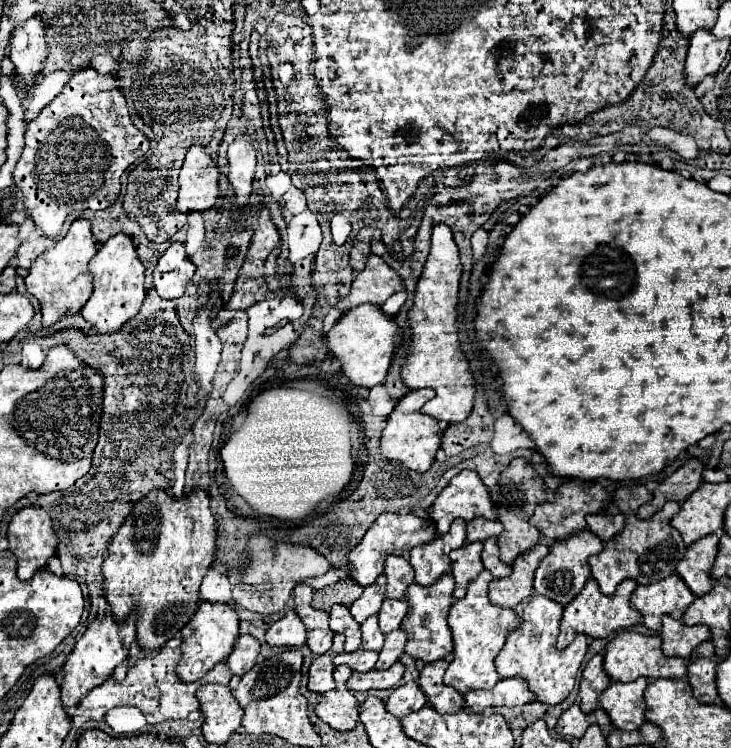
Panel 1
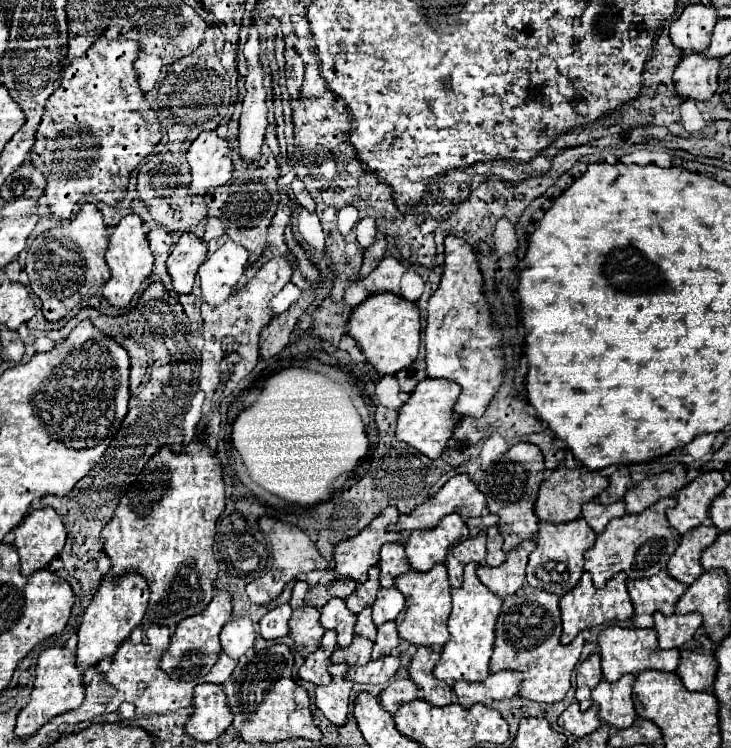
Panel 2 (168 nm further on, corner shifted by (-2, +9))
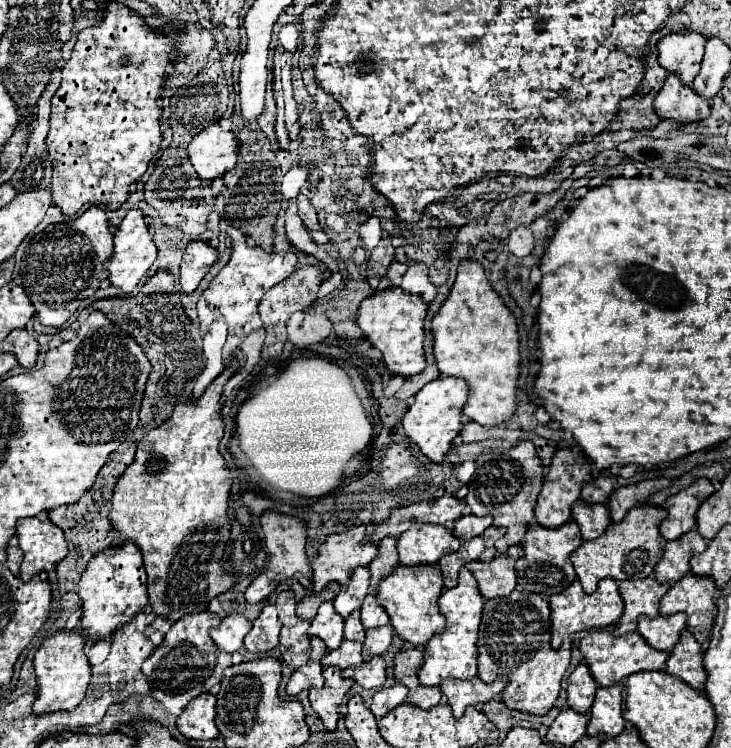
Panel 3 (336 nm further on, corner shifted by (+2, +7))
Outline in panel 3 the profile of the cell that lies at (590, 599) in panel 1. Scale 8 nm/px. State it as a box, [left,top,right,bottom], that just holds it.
[550,578,624,648]

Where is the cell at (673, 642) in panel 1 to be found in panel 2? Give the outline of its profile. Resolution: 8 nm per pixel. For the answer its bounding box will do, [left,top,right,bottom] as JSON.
[654,612,702,650]

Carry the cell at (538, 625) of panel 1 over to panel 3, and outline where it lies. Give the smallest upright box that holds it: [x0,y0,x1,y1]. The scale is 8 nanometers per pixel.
[478,590,572,714]

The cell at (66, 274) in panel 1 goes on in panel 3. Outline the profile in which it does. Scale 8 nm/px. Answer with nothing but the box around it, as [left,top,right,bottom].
[20,206,114,326]

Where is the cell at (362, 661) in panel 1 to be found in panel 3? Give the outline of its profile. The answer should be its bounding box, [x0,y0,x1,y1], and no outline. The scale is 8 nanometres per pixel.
[322,640,362,668]

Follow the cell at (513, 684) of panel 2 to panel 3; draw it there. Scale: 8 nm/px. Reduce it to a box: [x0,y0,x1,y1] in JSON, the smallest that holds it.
[440,676,506,718]

